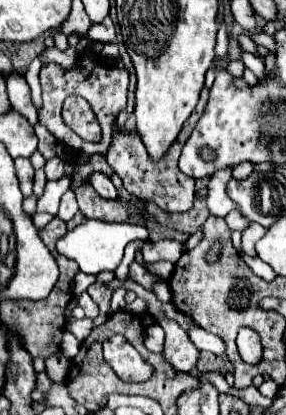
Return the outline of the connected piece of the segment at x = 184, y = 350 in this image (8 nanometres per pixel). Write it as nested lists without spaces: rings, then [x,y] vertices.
[[[163,319],[159,324],[165,332],[164,351],[165,359],[171,363],[175,371],[191,371],[197,365],[199,351],[189,341],[187,333],[171,319]]]

